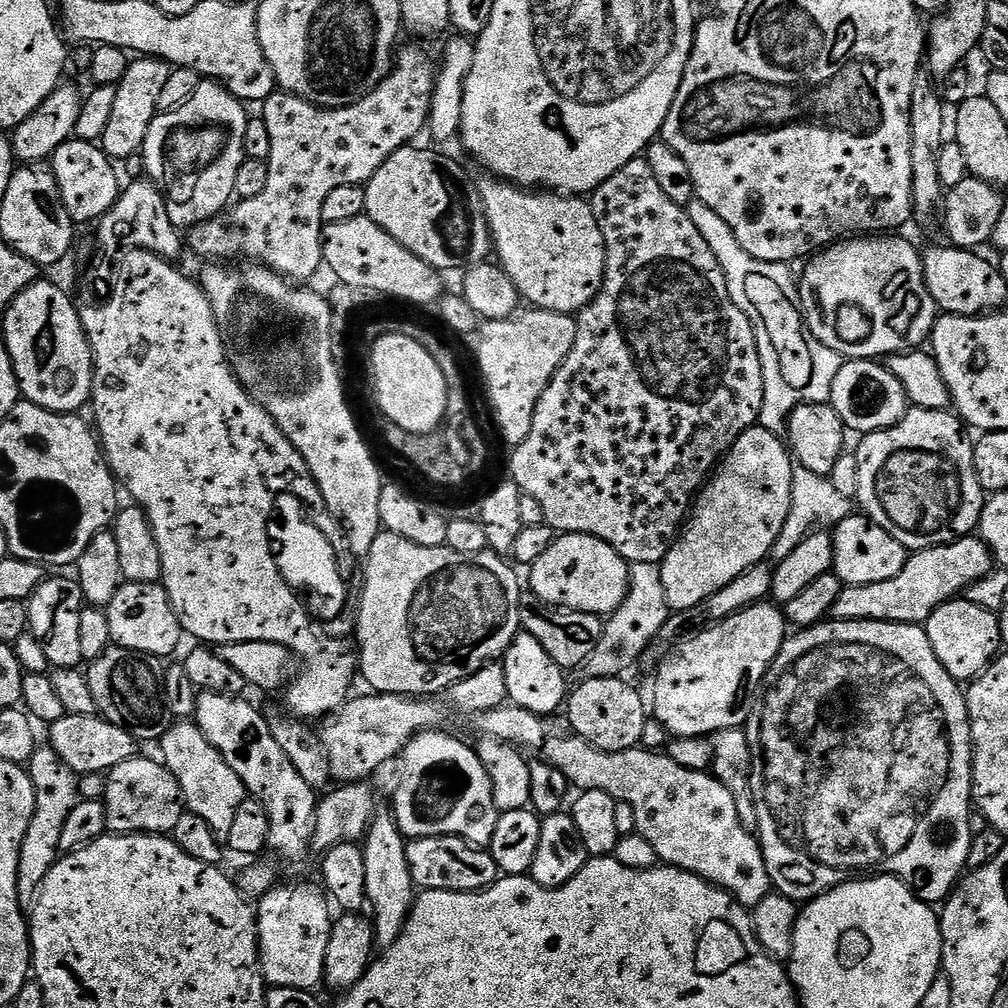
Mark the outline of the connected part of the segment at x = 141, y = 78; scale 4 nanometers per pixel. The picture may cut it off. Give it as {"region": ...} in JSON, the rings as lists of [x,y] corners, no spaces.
{"region":[[[136,58],[129,63],[126,74],[116,85],[114,111],[110,113],[110,123],[106,125],[106,134],[98,141],[104,153],[113,161],[121,162],[127,156],[132,156],[143,149],[146,134],[154,122],[161,107],[160,99],[164,96],[164,87],[171,78],[173,69],[167,60],[159,58]]]}

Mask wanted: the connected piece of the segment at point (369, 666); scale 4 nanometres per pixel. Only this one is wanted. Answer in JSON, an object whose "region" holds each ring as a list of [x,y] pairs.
{"region":[[[381,531],[380,536],[374,538],[374,546],[370,546],[370,554],[366,557],[365,564],[368,565],[364,568],[364,589],[360,592],[360,613],[356,616],[356,640],[360,643],[358,672],[362,680],[364,676],[365,682],[372,687],[369,689],[373,693],[412,698],[428,698],[431,697],[431,692],[443,693],[451,684],[470,678],[486,665],[499,661],[504,651],[514,642],[516,635],[522,631],[520,626],[522,589],[520,589],[520,580],[516,577],[517,569],[507,559],[501,558],[491,550],[467,556],[458,554],[446,546],[442,548],[414,546],[414,542],[406,542],[406,538],[398,538],[398,534]]]}

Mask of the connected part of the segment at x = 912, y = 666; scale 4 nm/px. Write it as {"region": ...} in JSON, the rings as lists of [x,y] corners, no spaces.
{"region":[[[833,620],[815,624],[813,628],[805,628],[797,634],[787,637],[780,651],[780,660],[796,660],[796,672],[784,672],[780,681],[772,688],[772,693],[767,694],[766,701],[778,712],[785,705],[791,704],[796,696],[803,690],[804,684],[820,680],[820,672],[828,668],[828,660],[832,660],[832,652],[840,652],[843,644],[861,644],[862,646],[874,646],[874,650],[882,650],[887,656],[899,660],[908,671],[912,672],[917,679],[921,680],[930,688],[937,700],[940,710],[940,718],[946,725],[948,735],[948,771],[950,778],[944,787],[944,797],[936,800],[936,808],[926,810],[926,822],[920,824],[920,832],[916,840],[906,842],[906,846],[894,858],[886,862],[886,868],[893,876],[897,876],[908,889],[926,904],[939,905],[952,895],[962,873],[968,868],[968,855],[972,845],[974,829],[972,829],[972,816],[974,817],[974,805],[972,802],[972,732],[974,726],[970,722],[968,713],[968,698],[961,681],[955,680],[945,668],[941,668],[938,662],[938,654],[934,654],[934,646],[930,646],[927,627],[918,624],[899,624],[898,622],[882,622],[881,620]]]}

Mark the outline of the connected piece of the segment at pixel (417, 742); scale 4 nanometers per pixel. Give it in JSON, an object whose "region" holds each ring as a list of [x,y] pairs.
{"region":[[[444,731],[420,732],[404,747],[398,757],[400,769],[396,772],[396,793],[392,796],[390,811],[405,838],[417,840],[427,836],[460,836],[471,844],[491,845],[500,813],[494,806],[490,774],[486,774],[486,766],[482,766],[471,743],[463,744]]]}

